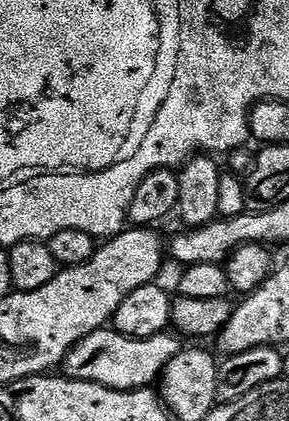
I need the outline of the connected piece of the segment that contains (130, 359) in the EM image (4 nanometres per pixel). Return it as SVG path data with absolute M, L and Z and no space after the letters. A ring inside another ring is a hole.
M110 327L98 328L67 353L65 372L73 380L88 380L118 392L128 392L134 388L154 385L162 377L165 366L173 362L180 347L180 337L170 331L138 340L123 336Z

